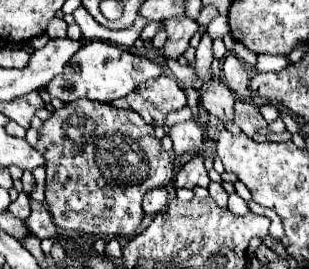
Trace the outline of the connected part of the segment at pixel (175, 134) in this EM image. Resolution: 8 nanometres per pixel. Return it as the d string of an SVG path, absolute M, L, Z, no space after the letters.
M190 118L186 122L178 122L174 126L170 126L170 134L168 134L174 142L174 150L176 154L180 156L188 156L188 154L194 154L194 150L200 150L202 148L202 130L200 126Z

